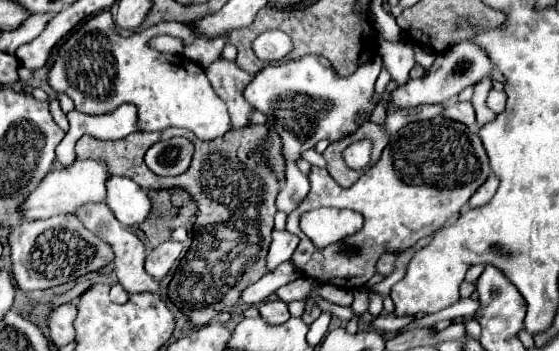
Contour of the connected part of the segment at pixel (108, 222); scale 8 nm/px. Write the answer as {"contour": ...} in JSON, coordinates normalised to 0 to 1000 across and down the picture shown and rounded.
{"contour":[[[159,581],[159,587],[141,593],[141,604],[134,604],[134,610],[141,615],[141,627],[148,627],[148,638],[156,638],[156,650],[163,650],[166,661],[177,661],[177,672],[202,701],[202,718],[206,718],[206,781],[209,781],[213,803],[220,809],[220,821],[231,838],[281,832],[284,826],[284,803],[274,786],[267,786],[259,775],[259,764],[256,764],[256,746],[259,746],[259,701],[256,701],[256,689],[238,661],[231,661],[227,650],[220,650],[213,638],[213,627],[191,593],[191,581]]]}

